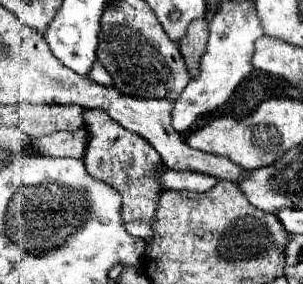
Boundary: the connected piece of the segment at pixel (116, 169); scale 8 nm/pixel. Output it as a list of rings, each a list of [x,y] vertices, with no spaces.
[[[101,109],[84,110],[83,119],[91,131],[91,141],[83,157],[87,171],[95,175],[95,179],[103,179],[113,185],[123,195],[123,221],[127,231],[135,237],[151,241],[151,237],[155,237],[155,209],[161,193],[165,191],[159,183],[159,171],[163,169],[161,155],[151,147],[151,143],[147,143],[147,139],[127,131]]]

